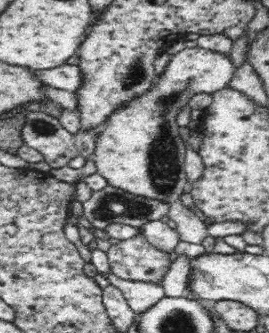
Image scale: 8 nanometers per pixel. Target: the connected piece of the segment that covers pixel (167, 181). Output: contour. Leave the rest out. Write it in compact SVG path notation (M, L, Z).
M199 47L185 48L175 54L167 64L165 72L154 82L153 87L142 97L133 99L124 109L119 109L109 115L106 125L100 129L97 140L95 140L97 144L93 149L95 154L92 160L95 162L96 172L107 181L107 184L127 193L161 201L169 206L179 201L179 197L188 190L190 181L184 167L186 145L181 138L184 131L177 125L175 116L179 114L179 109L193 94L197 92L212 94L217 90L229 87L235 70L237 67L233 64L229 54L215 53Z

